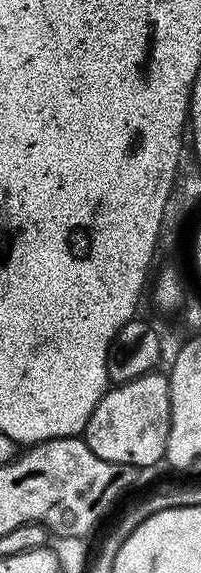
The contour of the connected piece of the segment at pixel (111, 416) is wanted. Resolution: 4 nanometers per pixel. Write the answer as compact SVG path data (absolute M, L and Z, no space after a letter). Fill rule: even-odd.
M153 372L138 380L113 385L94 408L82 435L85 442L102 460L110 460L127 466L147 468L165 457L168 449L168 433L172 423L172 384L167 373Z

